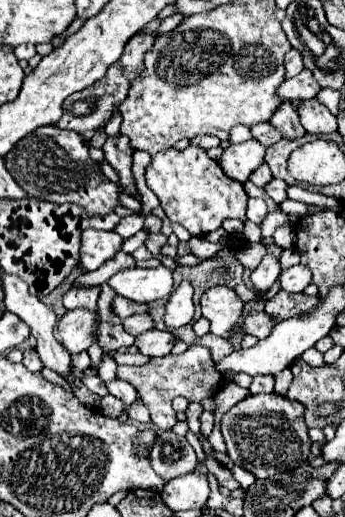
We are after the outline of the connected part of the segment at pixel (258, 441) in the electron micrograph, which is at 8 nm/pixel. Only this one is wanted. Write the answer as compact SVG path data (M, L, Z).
M250 395L234 405L222 419L222 435L226 439L228 457L254 473L258 479L268 479L274 473L296 469L310 457L312 441L306 431L304 411L298 401L290 401L282 395Z

